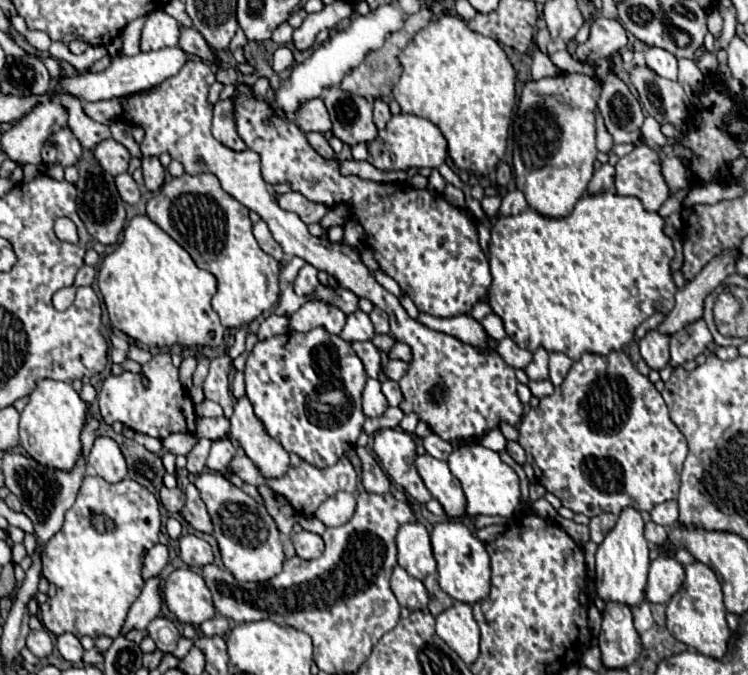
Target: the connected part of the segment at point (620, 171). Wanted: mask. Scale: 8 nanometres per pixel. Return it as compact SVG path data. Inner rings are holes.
M640 145L616 163L616 193L636 197L646 211L658 211L670 197L660 173L660 157L650 147Z

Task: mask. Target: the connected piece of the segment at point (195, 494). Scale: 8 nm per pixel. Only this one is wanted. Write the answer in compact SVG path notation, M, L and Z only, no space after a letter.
M194 483L186 485L184 489L186 493L186 503L180 511L180 517L194 529L194 531L200 531L200 533L212 533L212 521L208 517L208 511L206 511L206 505L200 497L200 491L196 489Z

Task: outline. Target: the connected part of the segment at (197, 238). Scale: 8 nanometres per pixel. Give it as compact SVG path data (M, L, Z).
M212 173L172 177L146 203L146 215L182 245L200 269L216 277L218 291L212 297L212 309L224 327L248 325L280 297L278 261L258 247L248 213L242 203L220 187Z

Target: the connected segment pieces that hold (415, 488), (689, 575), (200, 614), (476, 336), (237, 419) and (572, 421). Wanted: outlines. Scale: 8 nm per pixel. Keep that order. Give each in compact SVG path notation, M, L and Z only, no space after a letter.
M378 429L374 435L374 453L388 477L418 503L428 503L432 495L414 467L416 443L402 429Z
M694 561L690 565L684 565L684 571L686 571L686 579L666 607L668 631L678 641L698 649L702 655L720 659L724 657L728 649L728 639L730 639L730 629L724 619L726 607L722 601L722 585L716 579L714 571L704 563Z
M176 569L168 575L164 581L164 603L182 623L200 625L216 615L204 579L192 569Z
M420 313L418 315L418 323L434 329L434 331L440 331L440 333L446 333L446 335L452 335L484 353L490 351L490 345L488 345L488 333L484 331L484 327L474 321L470 315L460 315L460 317L448 317L448 319L438 319L438 317L432 317L428 313Z
M246 395L236 399L230 421L232 429L228 437L240 441L246 455L260 467L266 477L282 477L290 465L288 451L284 451L284 447L266 433Z
M612 351L610 355L594 355L594 353L584 353L582 359L574 361L570 373L566 375L564 383L560 387L554 389L552 395L540 399L540 405L536 409L530 409L522 421L520 421L520 445L524 447L526 451L526 459L528 463L534 467L534 473L536 473L536 479L538 483L552 495L556 495L564 507L572 509L574 513L584 513L586 517L594 517L594 515L600 515L600 513L620 513L620 509L624 507L634 507L634 509L640 509L640 511L650 511L654 505L658 503L664 503L668 499L676 499L678 497L678 489L680 489L680 473L682 473L682 463L686 459L686 441L684 441L684 435L676 429L676 425L670 421L668 417L668 407L664 405L664 399L662 395L658 393L658 389L654 387L654 383L640 375L636 371L636 367L632 365L630 357L624 353L624 351Z

